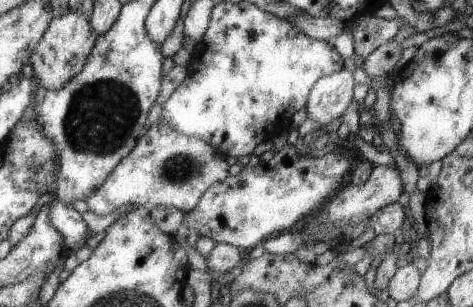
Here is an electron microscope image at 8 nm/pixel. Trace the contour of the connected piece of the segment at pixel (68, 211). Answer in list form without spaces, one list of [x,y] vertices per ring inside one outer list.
[[[55,199],[49,209],[50,224],[62,233],[64,247],[69,252],[77,252],[83,241],[88,239],[88,227],[81,212],[76,211],[73,206],[65,205],[60,199]]]

